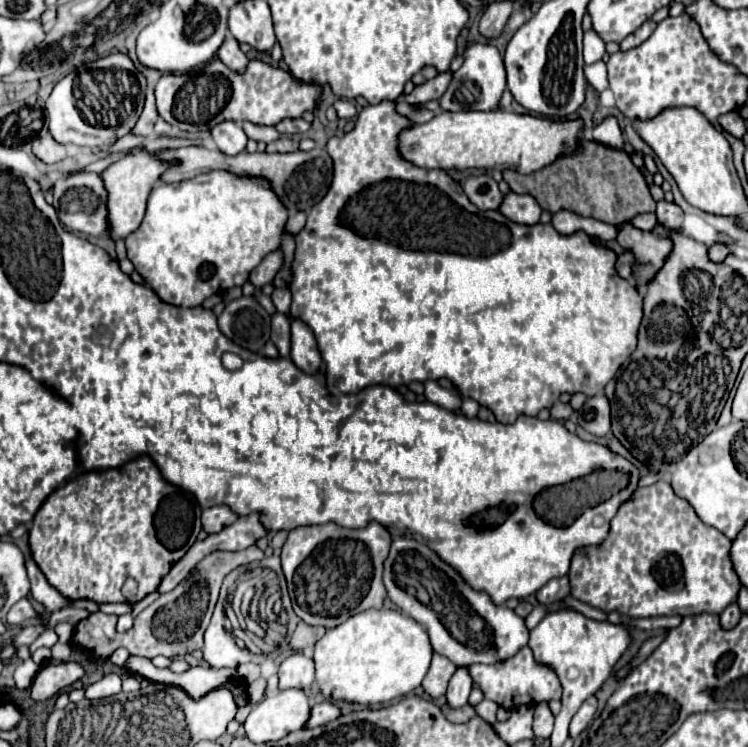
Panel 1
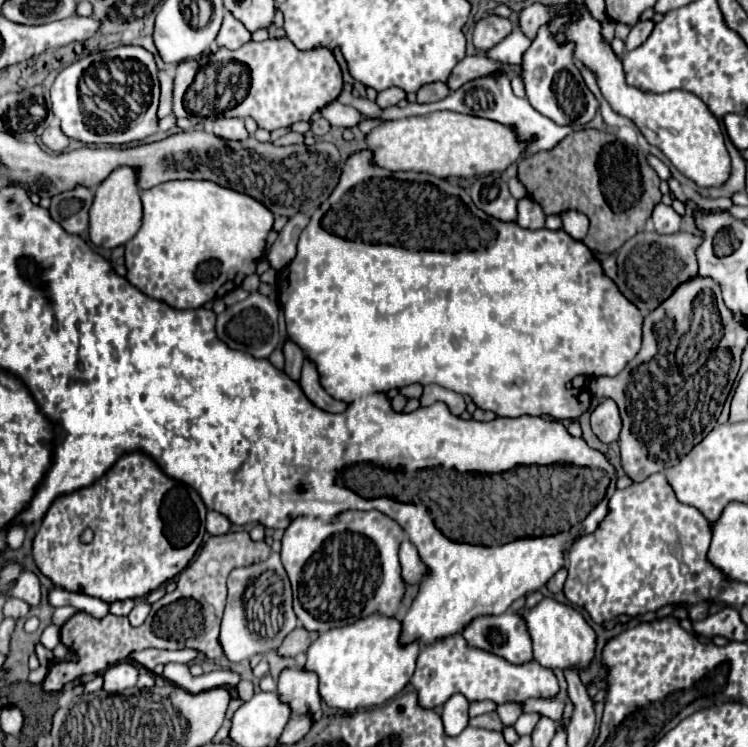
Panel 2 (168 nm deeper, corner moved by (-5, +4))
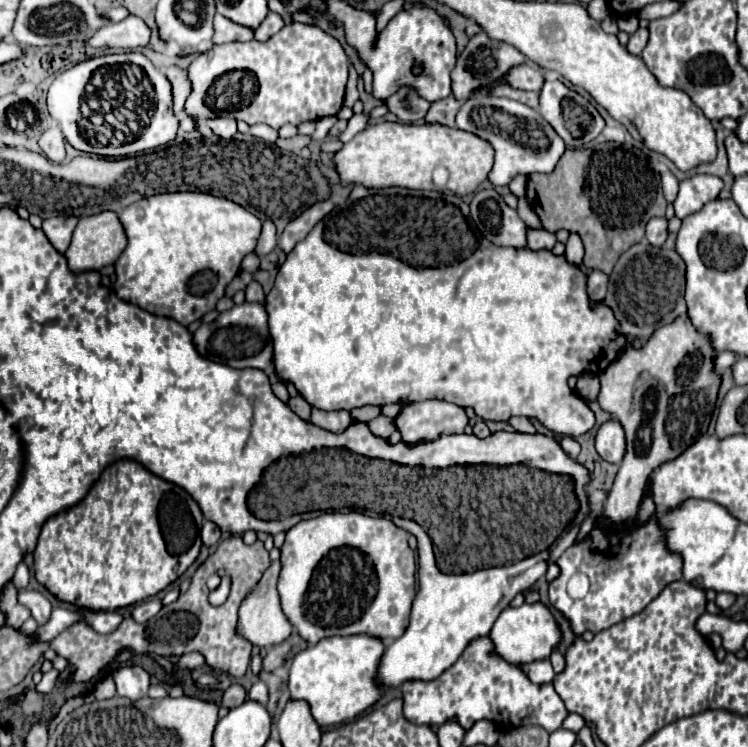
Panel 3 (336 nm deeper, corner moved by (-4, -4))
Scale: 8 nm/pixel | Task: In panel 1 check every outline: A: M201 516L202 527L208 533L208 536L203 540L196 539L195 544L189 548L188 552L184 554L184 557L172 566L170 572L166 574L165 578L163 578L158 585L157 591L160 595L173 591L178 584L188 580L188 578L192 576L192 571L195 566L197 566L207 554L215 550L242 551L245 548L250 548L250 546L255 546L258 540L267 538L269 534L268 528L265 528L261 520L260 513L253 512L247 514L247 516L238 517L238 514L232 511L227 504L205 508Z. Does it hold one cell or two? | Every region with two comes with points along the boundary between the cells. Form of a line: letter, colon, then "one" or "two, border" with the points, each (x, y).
A: two, border (239, 517), (221, 530), (208, 534)

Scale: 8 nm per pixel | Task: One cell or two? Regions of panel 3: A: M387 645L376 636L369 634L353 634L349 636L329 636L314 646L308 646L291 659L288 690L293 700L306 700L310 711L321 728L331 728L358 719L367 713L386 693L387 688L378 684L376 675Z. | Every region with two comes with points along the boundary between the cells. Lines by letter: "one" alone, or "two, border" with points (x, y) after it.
A: one

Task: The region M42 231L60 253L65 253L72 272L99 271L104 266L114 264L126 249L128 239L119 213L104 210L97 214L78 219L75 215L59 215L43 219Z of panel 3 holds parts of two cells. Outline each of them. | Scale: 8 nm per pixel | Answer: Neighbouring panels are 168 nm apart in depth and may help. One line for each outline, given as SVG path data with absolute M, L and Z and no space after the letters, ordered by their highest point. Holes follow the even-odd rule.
M104 210L97 214L85 216L79 219L74 229L71 244L65 255L72 272L87 272L87 270L99 271L104 266L114 264L122 251L126 249L128 239L124 224L120 221L119 213Z
M59 215L43 219L42 231L52 243L52 246L60 253L66 253L68 250L74 229L79 222L75 215Z

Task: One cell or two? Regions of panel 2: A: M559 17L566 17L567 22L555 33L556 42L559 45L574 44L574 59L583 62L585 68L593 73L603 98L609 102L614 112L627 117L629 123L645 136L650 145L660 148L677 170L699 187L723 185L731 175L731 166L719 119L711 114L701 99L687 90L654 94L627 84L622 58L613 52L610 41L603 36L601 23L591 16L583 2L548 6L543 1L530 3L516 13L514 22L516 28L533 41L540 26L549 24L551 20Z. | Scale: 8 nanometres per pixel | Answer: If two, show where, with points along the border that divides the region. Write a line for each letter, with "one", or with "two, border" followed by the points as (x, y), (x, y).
A: one

